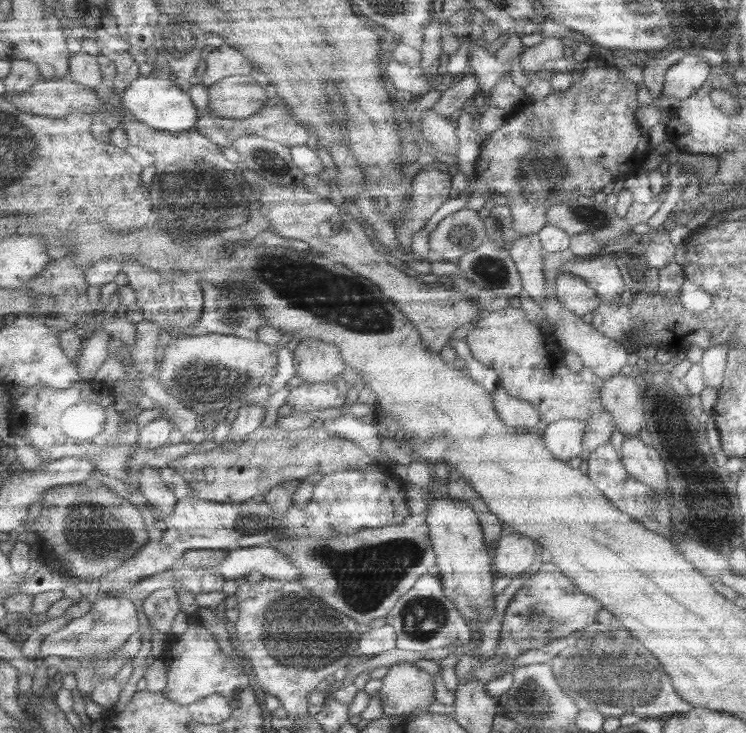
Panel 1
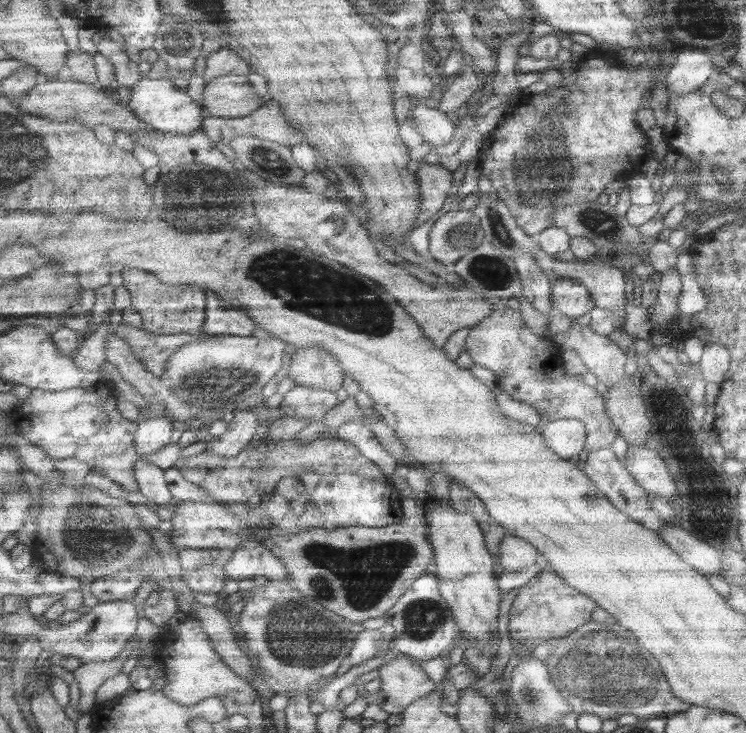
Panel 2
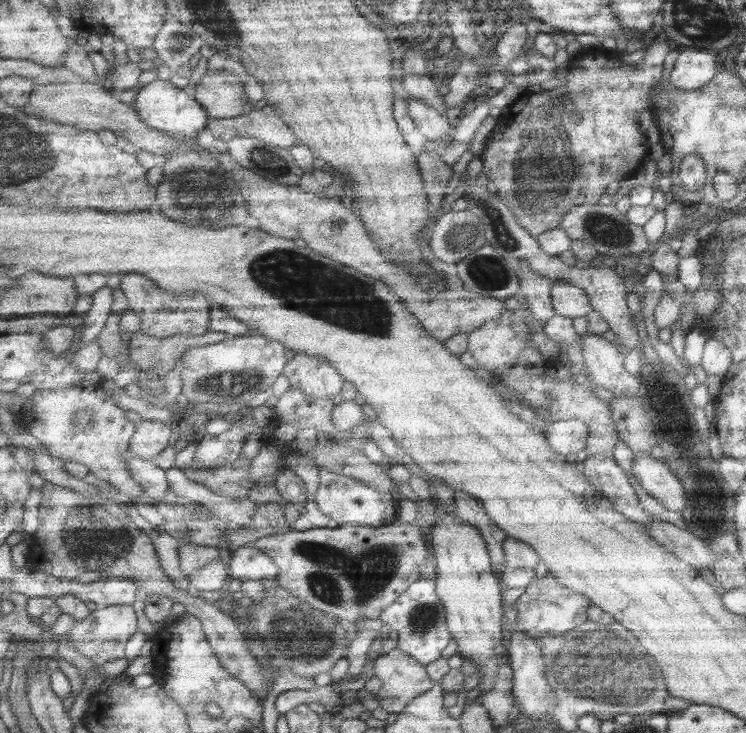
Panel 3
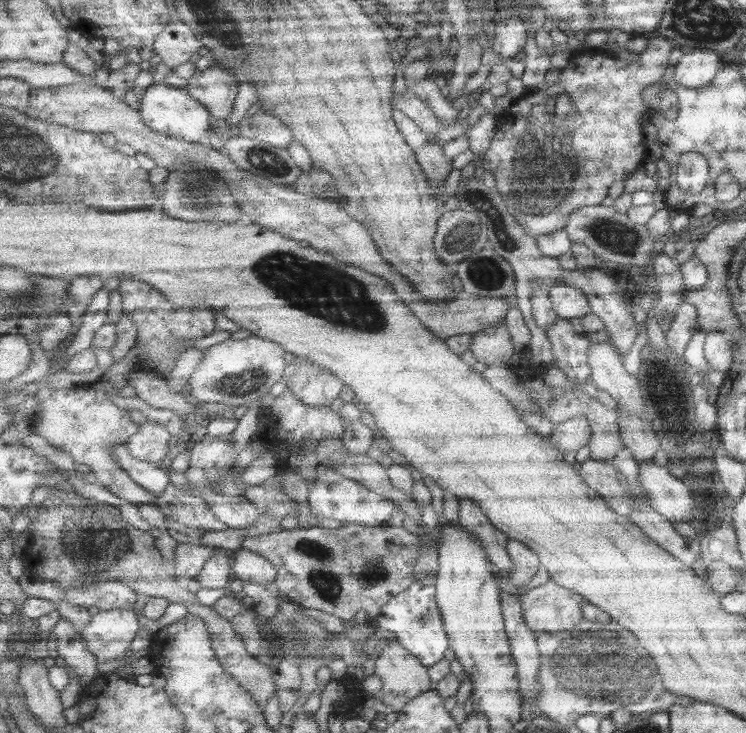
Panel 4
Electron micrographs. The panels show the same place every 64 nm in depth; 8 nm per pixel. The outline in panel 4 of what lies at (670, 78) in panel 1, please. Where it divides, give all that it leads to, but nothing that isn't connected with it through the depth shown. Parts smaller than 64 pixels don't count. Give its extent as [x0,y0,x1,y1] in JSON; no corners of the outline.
[675,50,719,90]

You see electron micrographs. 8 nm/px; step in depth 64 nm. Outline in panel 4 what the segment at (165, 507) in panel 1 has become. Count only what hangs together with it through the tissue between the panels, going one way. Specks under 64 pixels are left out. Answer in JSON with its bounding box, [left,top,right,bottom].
[115,446,171,498]

